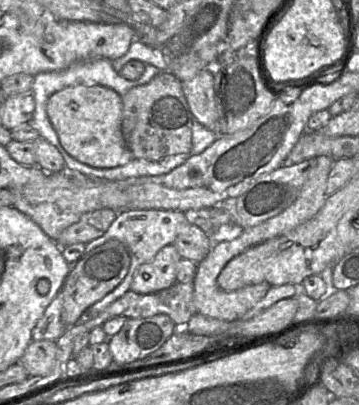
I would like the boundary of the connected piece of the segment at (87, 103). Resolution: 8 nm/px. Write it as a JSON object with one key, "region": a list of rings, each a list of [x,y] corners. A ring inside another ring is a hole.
{"region":[[[101,85],[66,87],[47,102],[48,118],[63,148],[75,160],[94,168],[123,166],[133,159],[122,134],[122,110],[122,96]]]}

